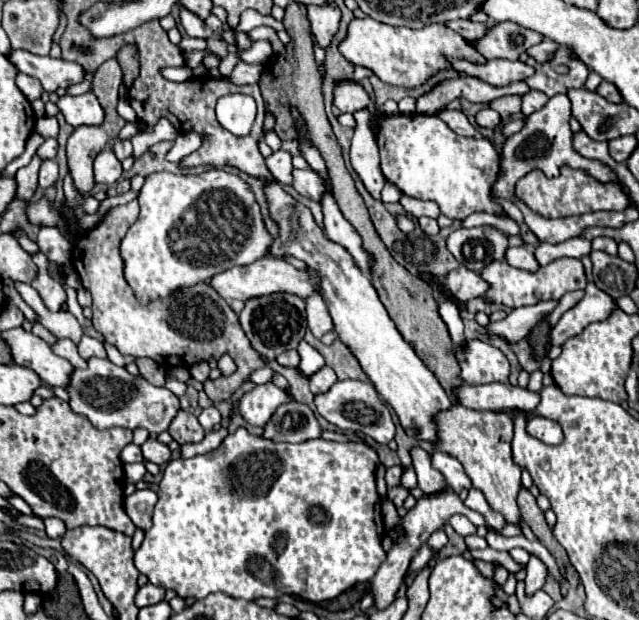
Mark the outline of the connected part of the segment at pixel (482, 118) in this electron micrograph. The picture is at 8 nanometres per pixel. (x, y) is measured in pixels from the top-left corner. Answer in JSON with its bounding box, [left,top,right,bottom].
[476,107,500,129]

